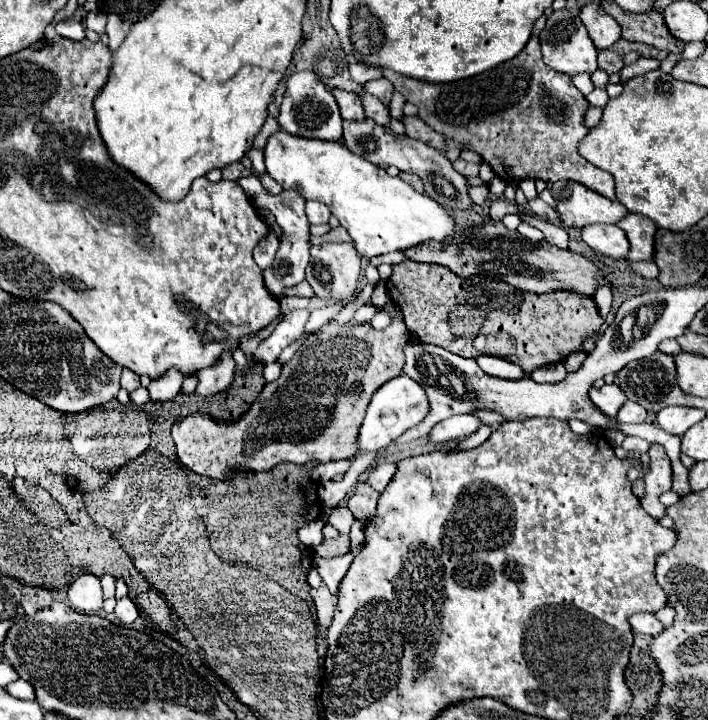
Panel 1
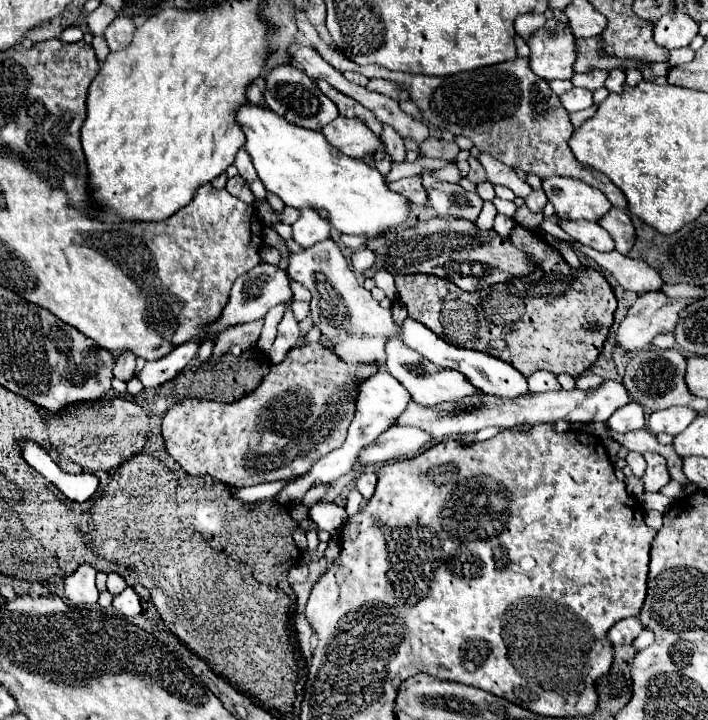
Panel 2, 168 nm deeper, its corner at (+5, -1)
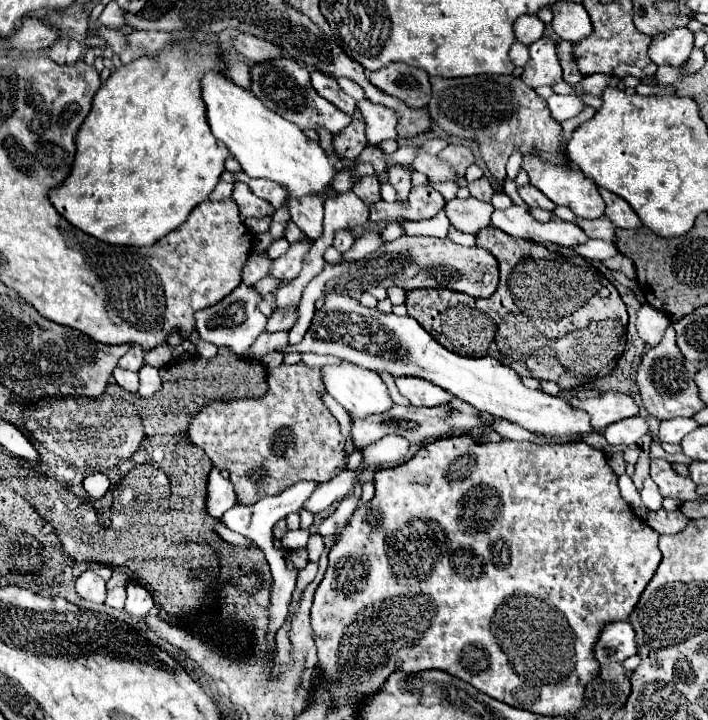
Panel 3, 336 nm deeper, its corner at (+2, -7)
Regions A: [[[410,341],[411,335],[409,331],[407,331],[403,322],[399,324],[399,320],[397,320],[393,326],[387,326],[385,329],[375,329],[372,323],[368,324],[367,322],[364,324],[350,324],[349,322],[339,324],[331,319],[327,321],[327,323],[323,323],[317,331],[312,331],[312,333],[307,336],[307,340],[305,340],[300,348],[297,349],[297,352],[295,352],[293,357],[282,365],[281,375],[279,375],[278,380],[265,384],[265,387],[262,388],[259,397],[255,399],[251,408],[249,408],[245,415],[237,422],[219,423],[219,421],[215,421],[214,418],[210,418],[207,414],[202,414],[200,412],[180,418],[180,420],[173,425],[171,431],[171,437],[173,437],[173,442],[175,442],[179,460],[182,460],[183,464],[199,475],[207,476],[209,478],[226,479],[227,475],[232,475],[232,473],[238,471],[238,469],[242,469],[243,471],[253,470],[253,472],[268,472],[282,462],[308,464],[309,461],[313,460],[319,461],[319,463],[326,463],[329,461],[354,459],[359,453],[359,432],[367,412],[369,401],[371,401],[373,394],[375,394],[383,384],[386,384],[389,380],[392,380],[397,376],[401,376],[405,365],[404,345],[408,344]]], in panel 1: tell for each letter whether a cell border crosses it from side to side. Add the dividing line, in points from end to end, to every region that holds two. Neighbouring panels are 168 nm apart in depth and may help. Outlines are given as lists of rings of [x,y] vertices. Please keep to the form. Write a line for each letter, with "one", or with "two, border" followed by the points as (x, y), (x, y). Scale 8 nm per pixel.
A: one

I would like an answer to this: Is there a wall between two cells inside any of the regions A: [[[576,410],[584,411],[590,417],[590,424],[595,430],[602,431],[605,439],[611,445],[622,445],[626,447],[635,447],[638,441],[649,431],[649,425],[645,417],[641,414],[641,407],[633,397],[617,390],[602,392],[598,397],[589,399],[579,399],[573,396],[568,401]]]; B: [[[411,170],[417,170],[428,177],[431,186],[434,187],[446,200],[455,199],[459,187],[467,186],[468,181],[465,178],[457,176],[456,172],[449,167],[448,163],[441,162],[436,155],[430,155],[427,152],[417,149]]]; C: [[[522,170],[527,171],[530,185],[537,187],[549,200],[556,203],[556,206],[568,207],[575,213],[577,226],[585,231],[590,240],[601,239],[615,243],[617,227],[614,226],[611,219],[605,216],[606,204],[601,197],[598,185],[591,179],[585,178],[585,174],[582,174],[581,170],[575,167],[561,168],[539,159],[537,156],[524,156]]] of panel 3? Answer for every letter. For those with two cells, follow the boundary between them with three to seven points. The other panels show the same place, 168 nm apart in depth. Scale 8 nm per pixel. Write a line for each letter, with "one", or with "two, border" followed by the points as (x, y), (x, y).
A: two, border (640, 413), (616, 420), (602, 431)
B: two, border (432, 184), (437, 181), (452, 179), (460, 186)
C: two, border (604, 216), (592, 219), (577, 218)

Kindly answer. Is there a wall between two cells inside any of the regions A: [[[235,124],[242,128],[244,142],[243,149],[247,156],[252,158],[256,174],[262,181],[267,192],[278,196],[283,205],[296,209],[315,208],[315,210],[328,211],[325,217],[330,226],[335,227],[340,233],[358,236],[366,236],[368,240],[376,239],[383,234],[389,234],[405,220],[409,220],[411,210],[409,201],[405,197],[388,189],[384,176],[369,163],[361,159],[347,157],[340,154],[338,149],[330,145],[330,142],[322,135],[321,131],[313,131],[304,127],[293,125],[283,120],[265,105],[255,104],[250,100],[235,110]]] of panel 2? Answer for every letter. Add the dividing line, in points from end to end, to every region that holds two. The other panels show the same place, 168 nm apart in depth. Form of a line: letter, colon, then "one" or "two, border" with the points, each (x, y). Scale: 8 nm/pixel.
A: one

